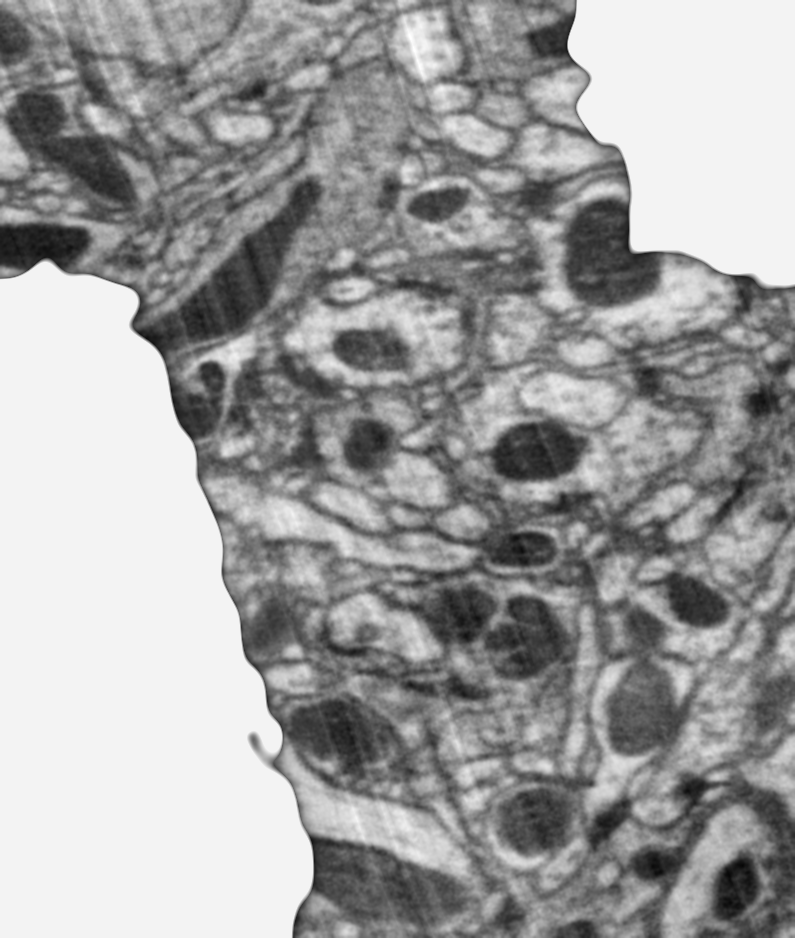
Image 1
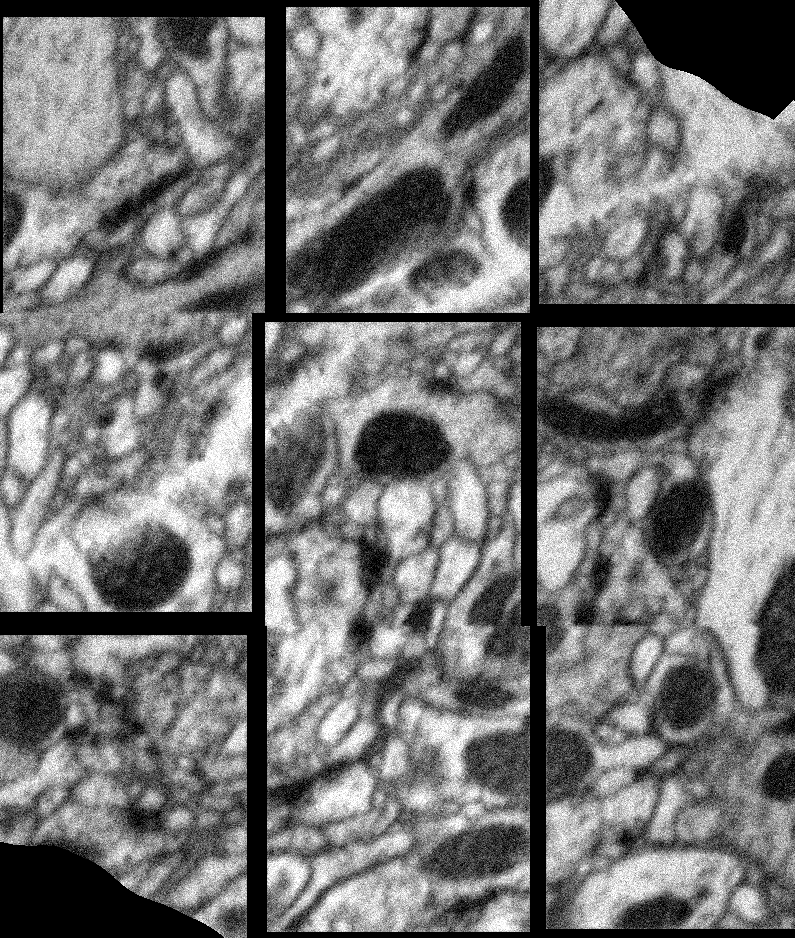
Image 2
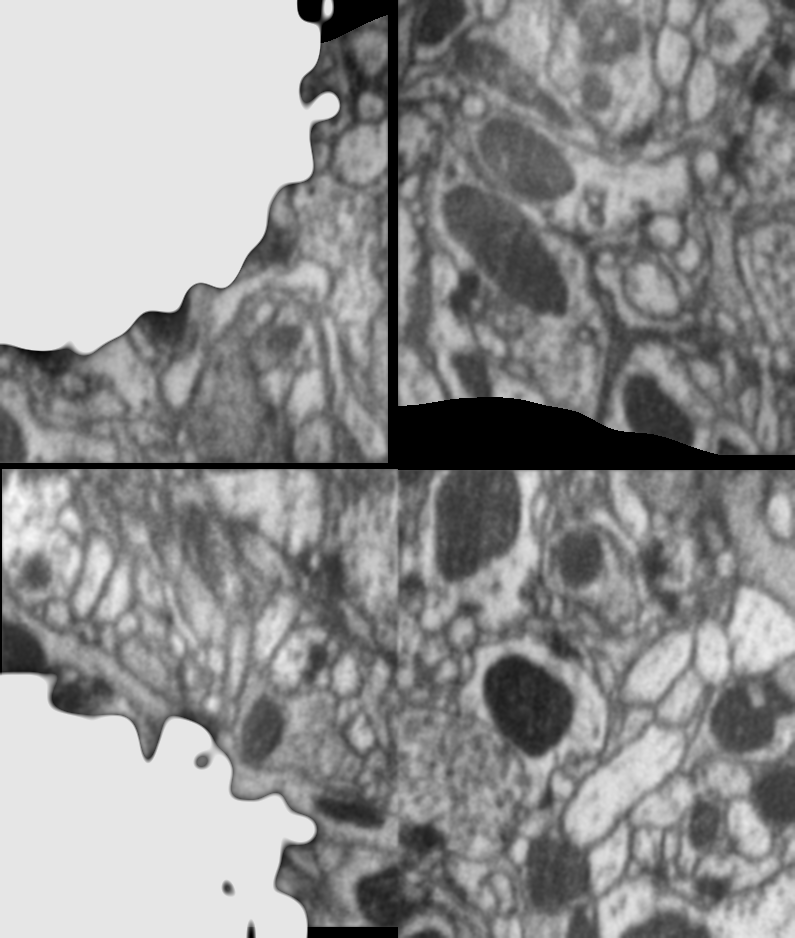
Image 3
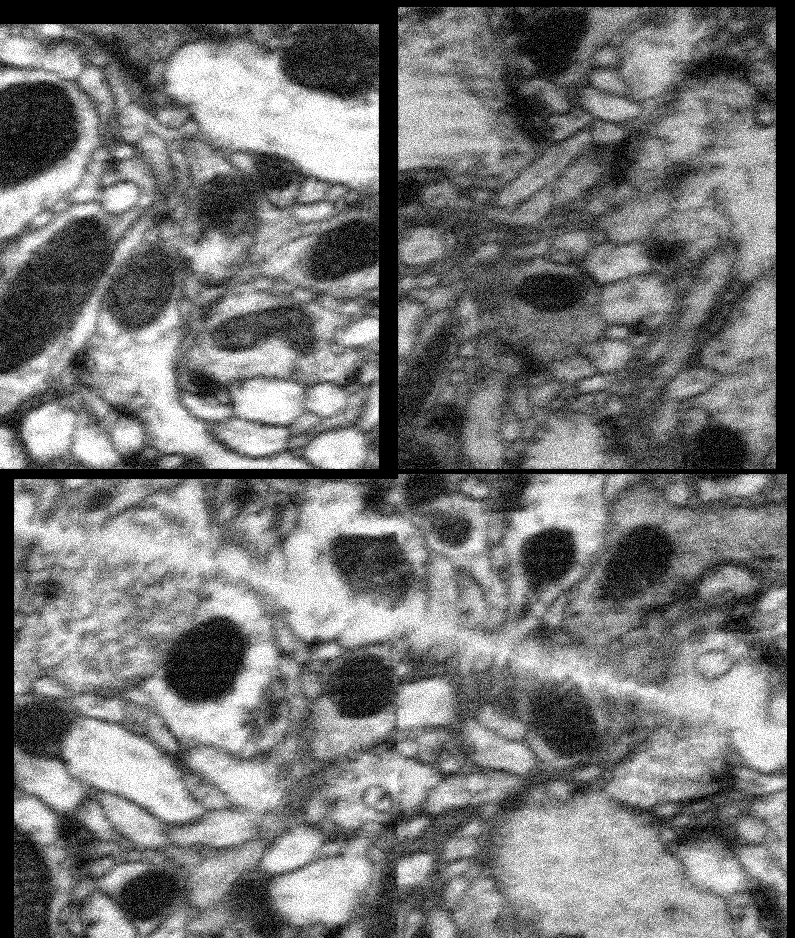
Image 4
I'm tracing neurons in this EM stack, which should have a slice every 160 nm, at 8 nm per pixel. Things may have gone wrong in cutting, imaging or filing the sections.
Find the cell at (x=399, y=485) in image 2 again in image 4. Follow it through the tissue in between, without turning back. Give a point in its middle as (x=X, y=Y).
(x=343, y=452)

